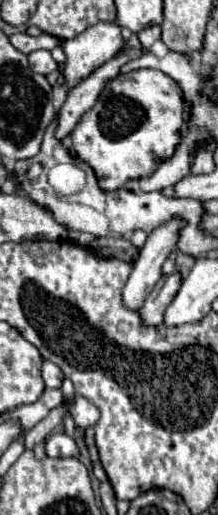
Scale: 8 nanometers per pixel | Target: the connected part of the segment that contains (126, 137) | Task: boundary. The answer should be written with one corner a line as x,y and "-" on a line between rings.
138,69
128,75
118,75
102,89
96,105
86,111
74,127
72,147
76,155
96,171
100,187
104,191
116,191
124,187
124,183
130,179
142,179
152,175
152,171
156,171
162,161
174,155
180,143
182,123
182,95
176,81
156,69

